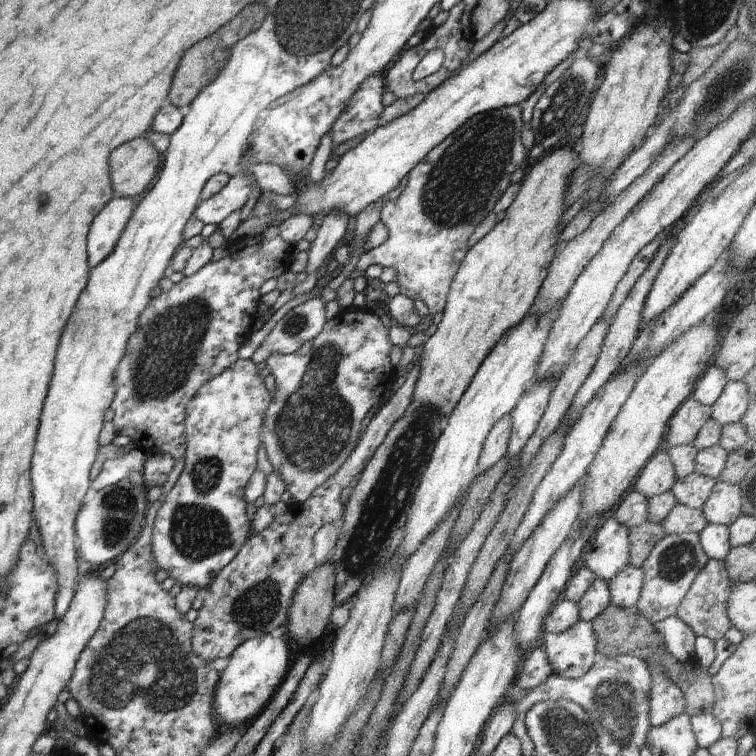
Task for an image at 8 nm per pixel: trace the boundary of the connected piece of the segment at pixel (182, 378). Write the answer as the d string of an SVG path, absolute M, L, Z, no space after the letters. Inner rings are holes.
M272 224L260 234L256 235L244 235L241 238L237 238L233 242L228 244L228 255L217 262L210 261L204 267L200 268L195 274L189 277L185 277L180 282L174 283L173 287L168 292L162 291L157 297L152 297L150 304L146 307L146 310L142 312L140 318L138 318L138 328L136 332L130 336L128 340L128 346L126 346L126 354L124 358L120 360L116 372L114 372L114 383L116 384L116 394L112 401L111 409L114 411L114 417L112 422L116 426L117 434L128 436L133 440L133 443L138 449L145 449L149 453L170 453L170 456L174 460L182 459L182 456L186 456L187 444L186 444L186 407L194 395L198 392L198 389L202 384L207 383L208 380L222 374L224 370L230 368L234 362L238 361L238 350L242 344L250 337L252 333L252 327L258 317L258 303L261 298L260 287L266 280L271 278L278 278L283 274L294 260L296 250L292 244L284 242L280 234L278 234L278 226Z

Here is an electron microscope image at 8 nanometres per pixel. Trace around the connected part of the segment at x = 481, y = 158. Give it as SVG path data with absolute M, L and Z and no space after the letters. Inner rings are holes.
M514 105L472 116L456 132L451 132L409 172L408 183L400 196L396 200L386 200L380 210L380 220L388 228L388 240L364 252L356 264L356 272L365 272L372 264L394 268L401 295L413 301L422 300L428 306L430 316L443 312L452 279L468 252L472 232L494 210L494 204L511 185L512 173L529 164L520 137L522 125L521 105Z

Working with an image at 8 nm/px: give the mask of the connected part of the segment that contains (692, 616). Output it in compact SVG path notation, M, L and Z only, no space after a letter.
M708 559L704 568L698 572L698 576L691 584L690 590L688 590L686 596L678 605L676 616L684 624L690 626L696 637L707 636L713 641L724 638L724 634L732 626L726 612L726 602L730 598L730 590L732 590L733 583L728 576L725 561L718 562L718 560Z

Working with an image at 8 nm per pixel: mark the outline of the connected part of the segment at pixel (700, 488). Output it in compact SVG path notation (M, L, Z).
M698 473L676 480L671 491L677 498L677 502L693 509L701 510L712 492L716 479Z

